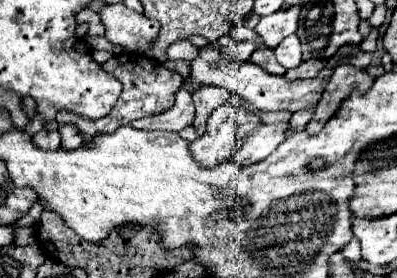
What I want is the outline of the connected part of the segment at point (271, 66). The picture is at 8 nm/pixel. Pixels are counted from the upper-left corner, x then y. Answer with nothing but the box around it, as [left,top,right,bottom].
[251,46,287,76]

